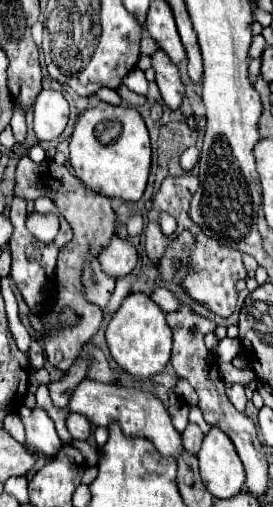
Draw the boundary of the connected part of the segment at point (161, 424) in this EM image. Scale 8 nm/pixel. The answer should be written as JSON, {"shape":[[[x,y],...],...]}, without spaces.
{"shape":[[[85,379],[73,391],[69,409],[71,413],[85,415],[95,425],[119,423],[119,427],[127,437],[147,437],[149,441],[153,441],[157,451],[161,451],[161,455],[173,455],[177,459],[177,455],[183,451],[181,435],[171,425],[165,405],[153,393],[147,393],[135,387],[121,387],[113,383],[97,383],[97,381]]]}

